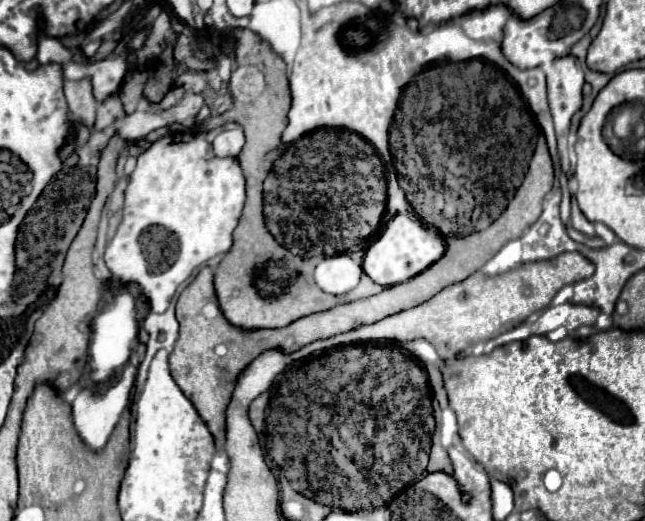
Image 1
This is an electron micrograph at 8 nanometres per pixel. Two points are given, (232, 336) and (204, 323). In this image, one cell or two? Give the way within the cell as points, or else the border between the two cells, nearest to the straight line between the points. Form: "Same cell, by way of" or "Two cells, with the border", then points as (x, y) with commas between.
Same cell, by way of (218, 327)

